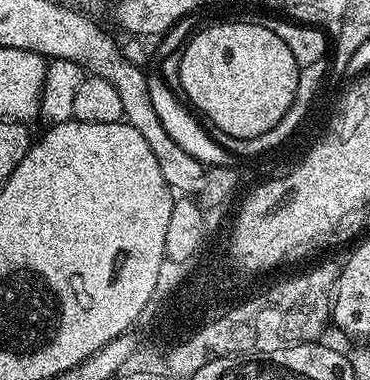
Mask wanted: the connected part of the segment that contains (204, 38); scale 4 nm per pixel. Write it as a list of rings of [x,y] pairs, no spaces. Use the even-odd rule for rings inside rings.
[[[265,23],[214,24],[203,32],[195,31],[181,49],[181,56],[181,95],[199,113],[202,111],[219,133],[232,139],[252,139],[264,134],[284,118],[293,104],[298,64],[288,46]]]

